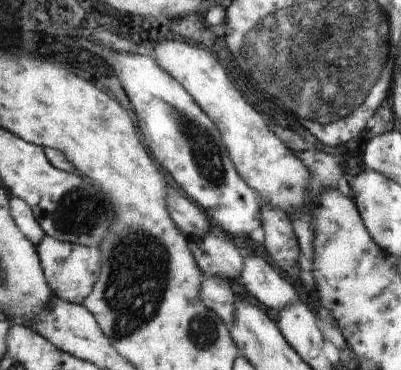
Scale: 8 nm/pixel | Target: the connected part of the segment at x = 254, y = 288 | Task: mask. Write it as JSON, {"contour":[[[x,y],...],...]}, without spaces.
{"contour":[[[243,251],[243,259],[241,282],[259,303],[280,312],[300,301],[295,288],[265,258]]]}

